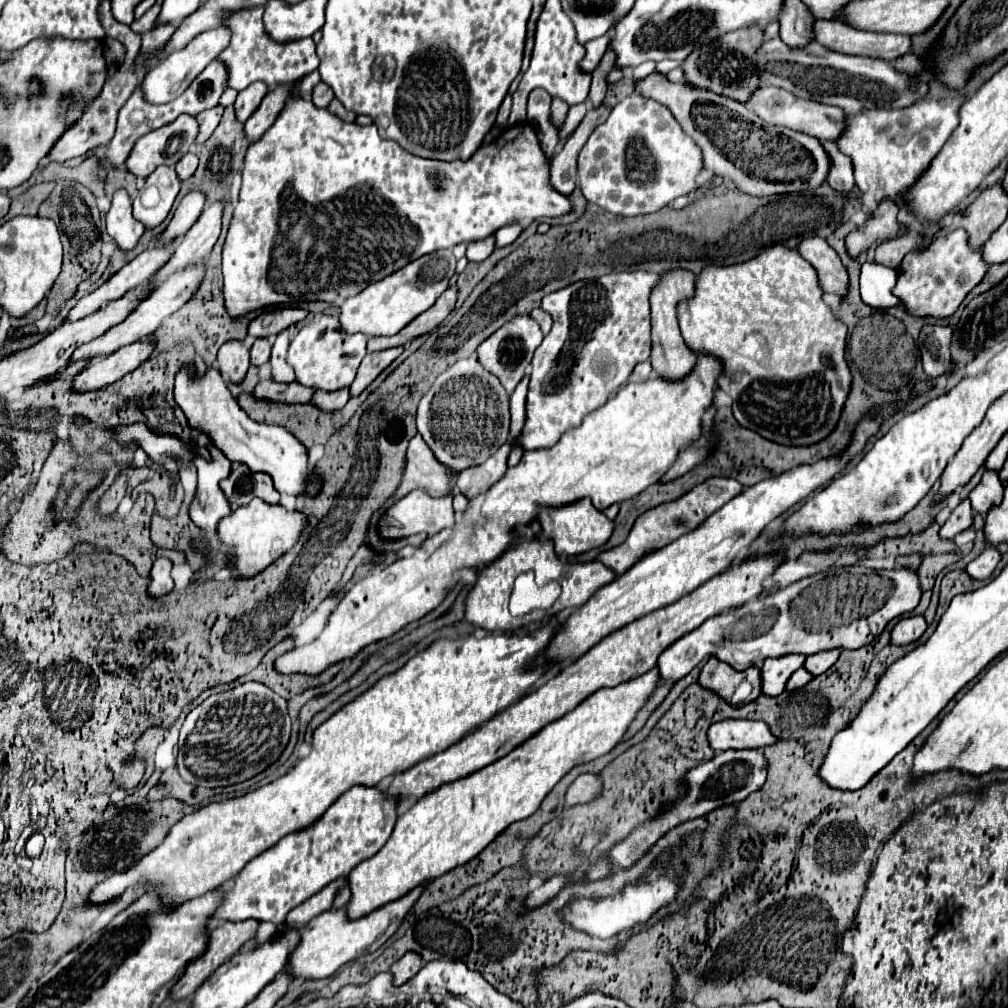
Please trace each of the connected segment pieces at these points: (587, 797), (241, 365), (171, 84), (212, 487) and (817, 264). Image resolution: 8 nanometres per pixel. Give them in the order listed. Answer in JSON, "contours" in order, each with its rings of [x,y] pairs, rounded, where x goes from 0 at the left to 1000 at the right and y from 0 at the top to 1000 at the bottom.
{"contours":[[[[577,768],[577,772],[571,772],[571,776],[562,786],[562,800],[573,800],[573,798],[585,798],[591,794],[597,786],[597,776],[591,768]]],[[[224,339],[216,349],[216,367],[222,379],[238,381],[248,363],[248,347],[242,339]]],[[[212,28],[212,30],[206,30],[206,32],[200,32],[196,36],[192,36],[181,50],[175,50],[171,54],[167,54],[161,62],[157,62],[155,65],[151,65],[147,69],[147,73],[143,75],[143,79],[137,83],[141,93],[143,93],[143,99],[149,101],[149,103],[165,103],[169,101],[171,97],[177,97],[185,87],[187,83],[212,60],[216,58],[218,50],[222,50],[222,46],[226,46],[226,30],[224,28]]],[[[210,440],[204,442],[208,448],[208,456],[192,452],[192,462],[196,466],[196,486],[188,500],[188,516],[200,524],[202,528],[214,528],[216,518],[228,510],[226,496],[222,494],[216,478],[226,474],[228,458],[214,446]]],[[[800,236],[794,242],[792,252],[810,266],[817,290],[829,292],[831,296],[837,296],[841,292],[841,270],[829,248],[823,246],[817,236]]]]}

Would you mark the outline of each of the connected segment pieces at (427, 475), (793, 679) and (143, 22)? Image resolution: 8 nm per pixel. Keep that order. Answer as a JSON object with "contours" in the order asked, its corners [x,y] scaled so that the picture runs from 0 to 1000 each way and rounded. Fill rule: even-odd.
{"contours":[[[[413,431],[403,446],[403,460],[399,472],[403,484],[397,486],[395,482],[395,486],[387,494],[401,494],[413,484],[419,484],[429,492],[437,492],[450,482],[452,474],[448,474],[444,466],[440,466],[440,462],[433,458],[433,454],[429,454],[429,446],[425,446],[425,442],[415,442],[415,440],[421,440],[421,437]]],[[[792,663],[792,665],[784,671],[784,675],[782,675],[782,679],[780,679],[780,685],[792,685],[792,683],[800,681],[804,675],[806,675],[806,669],[802,669],[798,663]]],[[[153,4],[141,18],[137,18],[137,20],[131,24],[133,32],[135,32],[135,34],[145,34],[145,32],[153,30],[155,24],[157,24],[157,14],[159,14],[159,4]]]]}

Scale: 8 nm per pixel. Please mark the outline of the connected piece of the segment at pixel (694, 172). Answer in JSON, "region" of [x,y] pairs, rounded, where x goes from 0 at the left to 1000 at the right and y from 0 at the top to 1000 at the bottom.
{"region":[[[625,93],[607,107],[603,121],[585,133],[573,154],[572,168],[575,188],[583,200],[607,212],[633,214],[653,210],[673,194],[692,188],[690,177],[698,169],[698,157],[661,105]]]}

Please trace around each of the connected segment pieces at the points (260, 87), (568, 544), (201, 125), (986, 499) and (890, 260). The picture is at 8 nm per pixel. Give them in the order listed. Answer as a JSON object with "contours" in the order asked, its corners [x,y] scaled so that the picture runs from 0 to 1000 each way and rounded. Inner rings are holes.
{"contours":[[[[254,81],[246,87],[242,87],[240,91],[236,91],[236,97],[234,97],[234,117],[238,117],[238,121],[244,121],[252,109],[258,105],[260,97],[266,93],[266,85],[262,85],[262,81]]],[[[583,494],[569,498],[565,502],[560,502],[560,504],[538,504],[536,522],[540,526],[540,532],[544,536],[548,536],[554,552],[558,552],[558,550],[560,552],[573,552],[573,550],[579,550],[587,544],[595,544],[605,536],[607,526],[609,526],[609,518],[605,518],[599,510],[595,510]]],[[[214,105],[210,109],[202,109],[200,113],[194,115],[194,119],[196,119],[196,135],[194,135],[194,141],[196,143],[204,141],[206,135],[210,133],[210,129],[214,129],[214,125],[216,125],[216,121],[220,117],[220,109],[222,109],[220,105]]],[[[976,468],[972,480],[962,488],[962,498],[964,498],[966,508],[972,512],[978,512],[982,504],[986,504],[994,498],[994,490],[996,490],[996,484],[994,484],[990,470]]],[[[909,232],[903,234],[889,234],[883,236],[879,240],[873,240],[867,248],[867,260],[869,262],[877,262],[883,266],[891,266],[893,264],[893,256],[897,256],[897,252],[901,252],[907,246],[917,246],[921,244],[923,236],[913,236]]]]}

